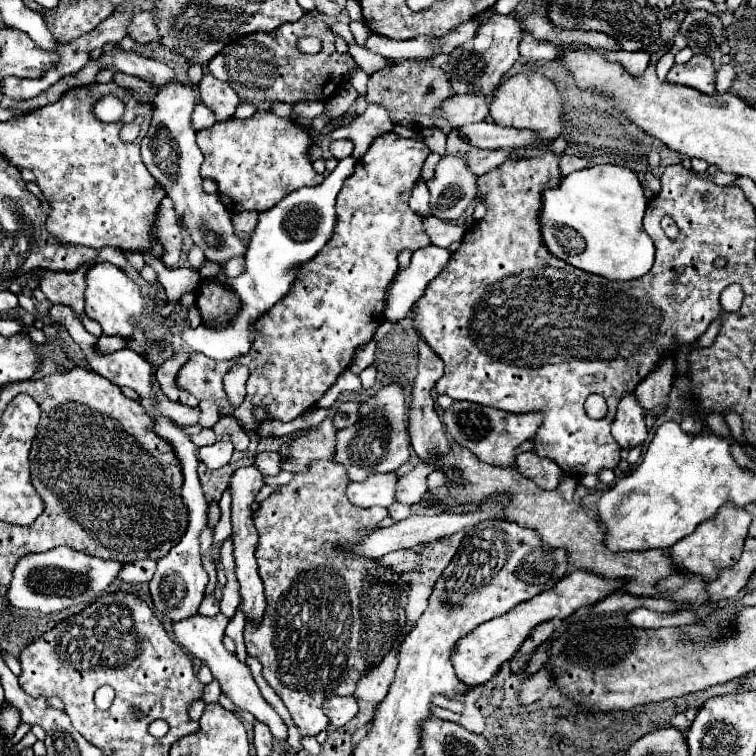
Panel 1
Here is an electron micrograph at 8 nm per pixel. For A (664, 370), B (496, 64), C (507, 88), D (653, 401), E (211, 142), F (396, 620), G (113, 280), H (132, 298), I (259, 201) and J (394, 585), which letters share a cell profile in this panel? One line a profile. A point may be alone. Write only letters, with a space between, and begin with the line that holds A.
A D
B
C
E I
F J
G H

